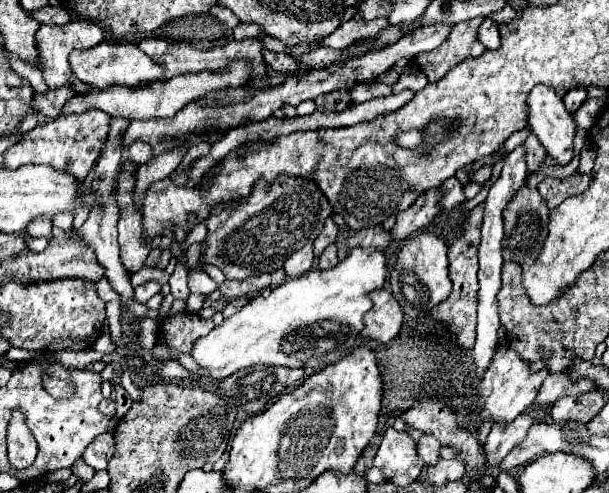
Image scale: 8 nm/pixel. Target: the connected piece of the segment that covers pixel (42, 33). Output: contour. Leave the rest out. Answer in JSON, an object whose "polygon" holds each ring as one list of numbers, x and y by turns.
{"polygon":[[73,20,71,24,65,26,41,26,39,32,35,34,35,44,39,48,39,64,43,64,41,72,43,72,43,80,49,88,61,88,61,86,69,86,69,76,71,76,71,68,69,68,69,54,71,50,77,48,93,48,99,42,103,42,103,28,91,20]]}

